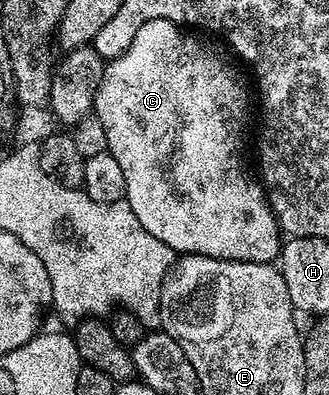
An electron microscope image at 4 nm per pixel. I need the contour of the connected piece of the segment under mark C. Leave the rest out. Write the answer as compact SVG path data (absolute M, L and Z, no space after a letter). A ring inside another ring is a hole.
M154 20L145 22L141 30L133 38L129 50L115 60L106 61L106 68L95 91L93 116L99 121L99 126L107 138L106 151L117 158L121 171L125 174L127 187L126 202L136 214L137 219L155 238L159 238L165 246L169 246L175 254L190 254L192 256L212 256L218 260L240 260L241 262L257 262L270 264L280 255L281 229L275 220L275 212L267 201L267 193L256 173L247 165L247 127L251 124L251 100L253 104L253 88L243 77L240 65L226 51L222 52L215 44L210 44L202 35L191 30L184 30L171 20Z

